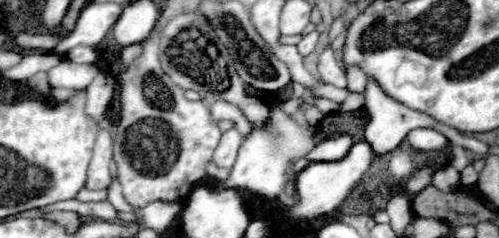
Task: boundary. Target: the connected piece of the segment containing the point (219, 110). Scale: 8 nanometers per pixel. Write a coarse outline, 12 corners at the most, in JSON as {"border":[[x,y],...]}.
{"border":[[228,101],[210,105],[214,119],[230,119],[240,131],[246,125],[244,113]]}

